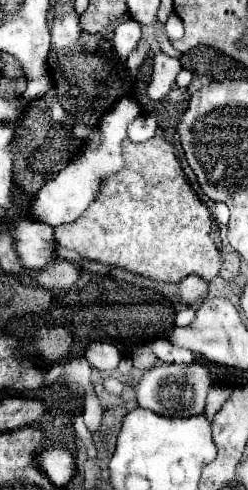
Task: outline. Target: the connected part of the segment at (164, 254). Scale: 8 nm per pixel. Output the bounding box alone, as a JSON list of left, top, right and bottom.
[55,135,221,283]

